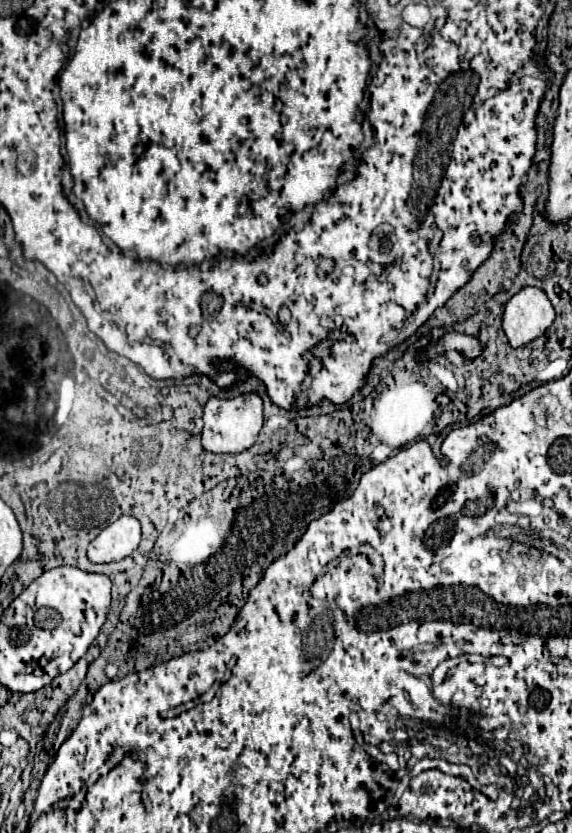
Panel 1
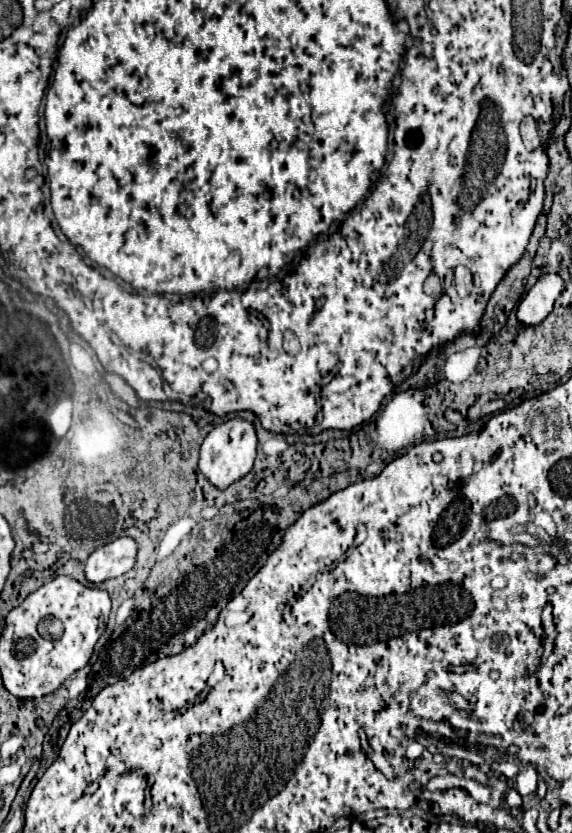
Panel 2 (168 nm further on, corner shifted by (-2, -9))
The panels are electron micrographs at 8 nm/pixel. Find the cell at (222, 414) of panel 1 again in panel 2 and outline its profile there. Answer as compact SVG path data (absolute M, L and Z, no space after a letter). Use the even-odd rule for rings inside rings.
M242 418L236 420L226 420L218 426L214 426L208 436L202 442L202 450L200 450L200 472L218 488L226 488L232 482L236 482L238 478L246 476L252 470L254 458L256 458L256 446L258 446L258 438L256 438L256 430L254 424Z

